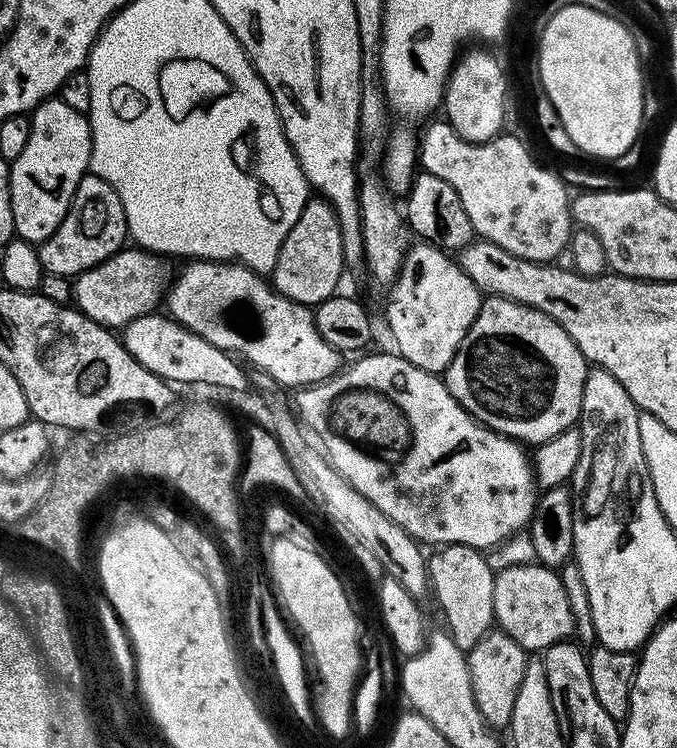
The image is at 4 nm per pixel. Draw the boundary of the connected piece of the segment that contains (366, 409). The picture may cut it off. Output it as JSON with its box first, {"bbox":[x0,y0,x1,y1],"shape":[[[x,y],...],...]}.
{"bbox":[295,354,538,550],"shape":[[[399,354],[368,355],[353,359],[356,361],[349,368],[341,367],[330,378],[295,393],[295,415],[312,436],[320,439],[319,447],[334,470],[421,545],[465,544],[489,550],[515,532],[523,533],[532,521],[538,499],[525,445],[478,423],[452,397],[437,373],[422,370]]]}

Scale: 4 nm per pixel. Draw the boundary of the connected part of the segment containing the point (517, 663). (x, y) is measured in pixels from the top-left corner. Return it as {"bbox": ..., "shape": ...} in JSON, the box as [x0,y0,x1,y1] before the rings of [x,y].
{"bbox":[466,630,529,729],"shape":[[[493,630],[466,655],[474,702],[481,711],[482,718],[492,729],[507,729],[512,723],[514,698],[518,698],[518,686],[522,686],[522,674],[528,665],[529,653],[505,632]]]}

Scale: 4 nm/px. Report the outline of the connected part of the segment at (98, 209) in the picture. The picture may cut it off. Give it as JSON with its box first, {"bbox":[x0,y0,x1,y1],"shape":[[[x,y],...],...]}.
{"bbox":[38,174,128,278],"shape":[[[86,174],[82,182],[78,182],[78,190],[70,202],[66,218],[62,218],[62,226],[54,230],[45,244],[39,245],[38,251],[47,275],[75,278],[120,251],[128,239],[126,214],[114,186],[102,178]]]}

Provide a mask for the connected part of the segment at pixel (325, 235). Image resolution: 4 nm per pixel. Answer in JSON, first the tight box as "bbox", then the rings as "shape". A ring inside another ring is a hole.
{"bbox":[270,198,346,306],"shape":[[[323,198],[309,199],[304,205],[302,214],[290,234],[278,250],[278,258],[270,273],[270,283],[278,294],[295,304],[315,306],[326,298],[337,295],[340,275],[346,272],[342,254],[342,230],[332,205]]]}

